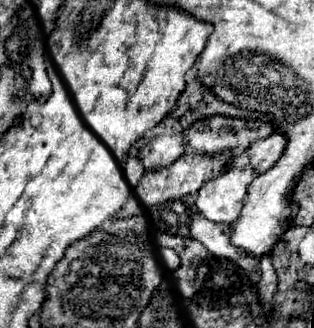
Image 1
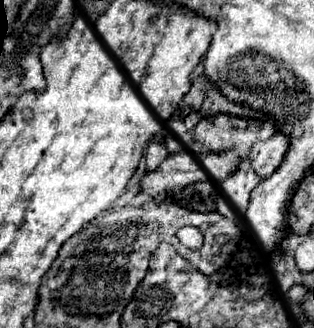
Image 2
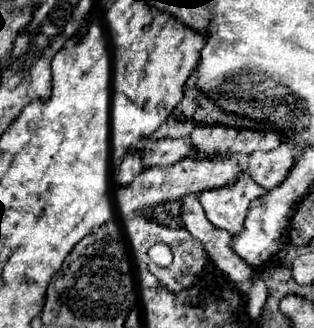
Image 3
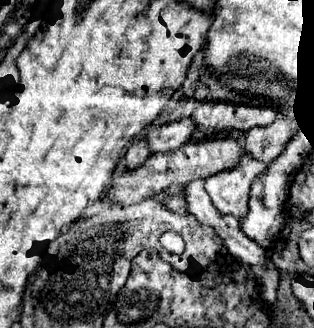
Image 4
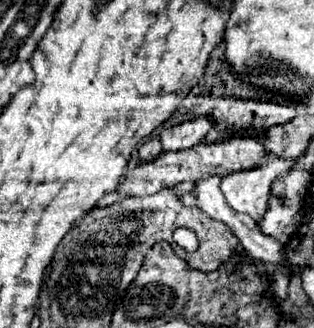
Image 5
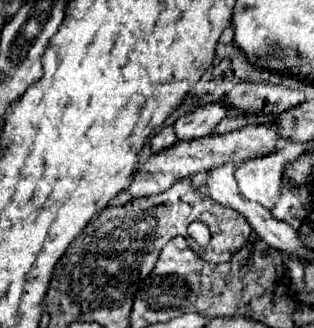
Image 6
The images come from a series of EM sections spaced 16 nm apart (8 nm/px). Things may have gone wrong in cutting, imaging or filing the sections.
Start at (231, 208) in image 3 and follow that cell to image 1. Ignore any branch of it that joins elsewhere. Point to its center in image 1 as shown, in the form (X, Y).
(220, 199)

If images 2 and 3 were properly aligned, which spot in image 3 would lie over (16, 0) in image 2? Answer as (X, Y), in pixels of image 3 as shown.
(33, 1)

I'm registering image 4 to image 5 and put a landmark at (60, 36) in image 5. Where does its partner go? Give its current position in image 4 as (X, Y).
(48, 35)

